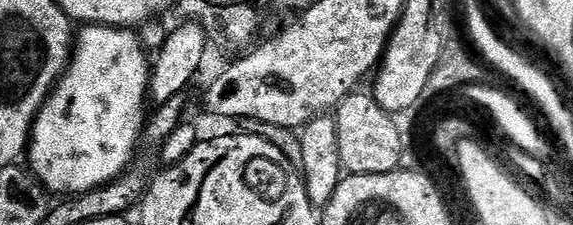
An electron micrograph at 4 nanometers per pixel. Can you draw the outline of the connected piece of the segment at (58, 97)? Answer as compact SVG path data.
M84 24L80 29L83 30L80 33L78 30L74 38L71 60L67 62L63 76L31 124L29 168L51 195L87 193L119 178L136 160L135 148L140 148L145 118L149 113L151 61L135 34L138 32L118 25Z

